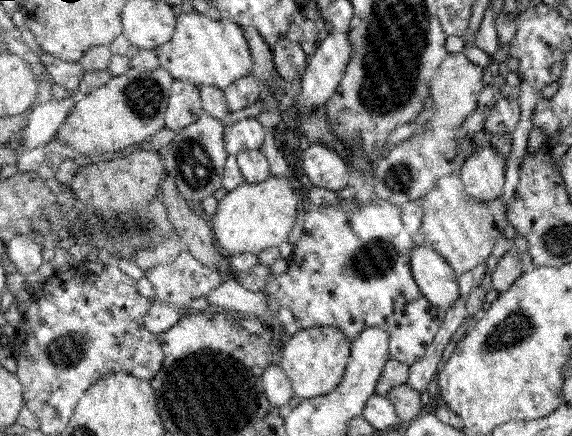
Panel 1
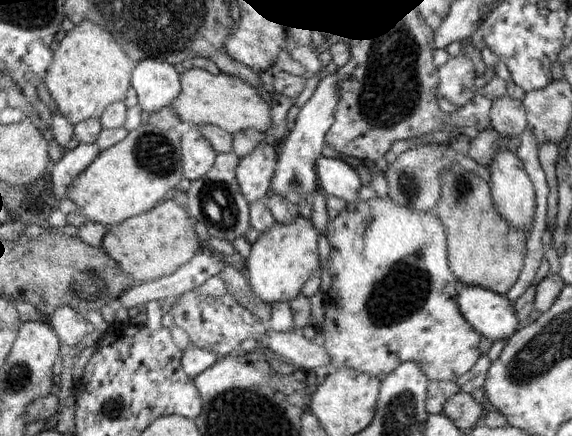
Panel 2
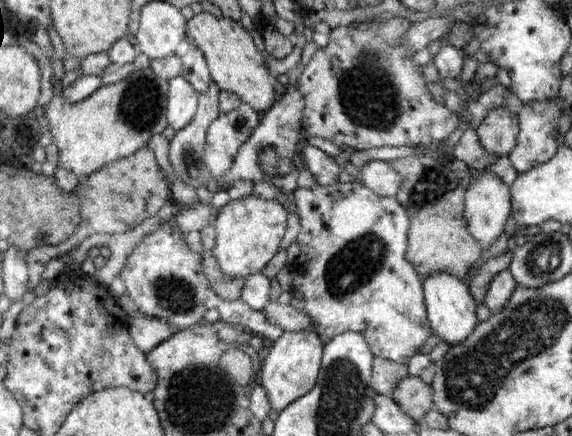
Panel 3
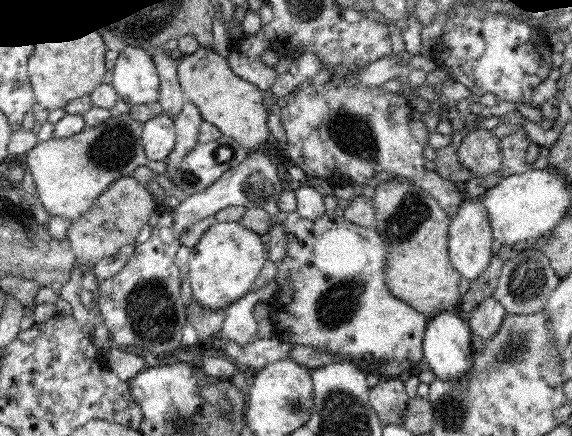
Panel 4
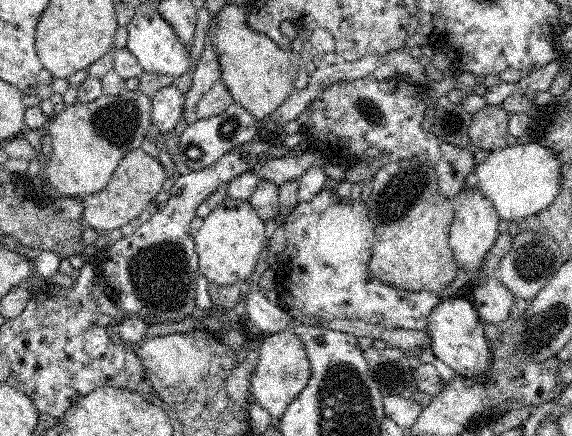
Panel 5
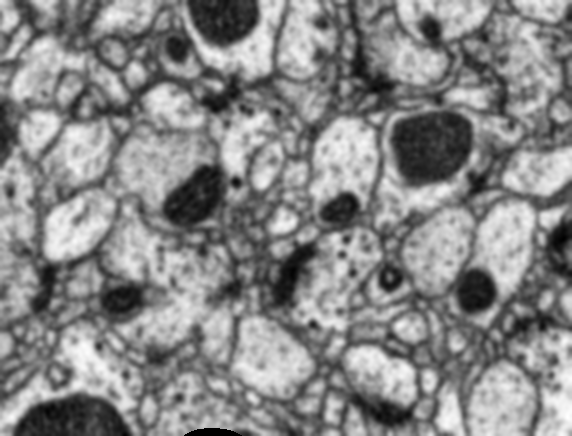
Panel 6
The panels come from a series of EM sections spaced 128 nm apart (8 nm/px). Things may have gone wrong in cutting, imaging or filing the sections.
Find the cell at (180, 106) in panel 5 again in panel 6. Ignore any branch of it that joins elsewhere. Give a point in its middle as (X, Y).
(410, 327)

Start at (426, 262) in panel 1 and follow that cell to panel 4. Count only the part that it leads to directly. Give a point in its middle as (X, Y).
(448, 340)

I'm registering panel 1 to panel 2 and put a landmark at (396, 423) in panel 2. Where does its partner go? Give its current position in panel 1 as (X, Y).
(351, 394)

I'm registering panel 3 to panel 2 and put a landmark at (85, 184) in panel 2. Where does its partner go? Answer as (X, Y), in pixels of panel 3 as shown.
(75, 121)

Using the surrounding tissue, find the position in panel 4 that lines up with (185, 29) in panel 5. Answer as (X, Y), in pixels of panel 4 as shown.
(164, 67)

